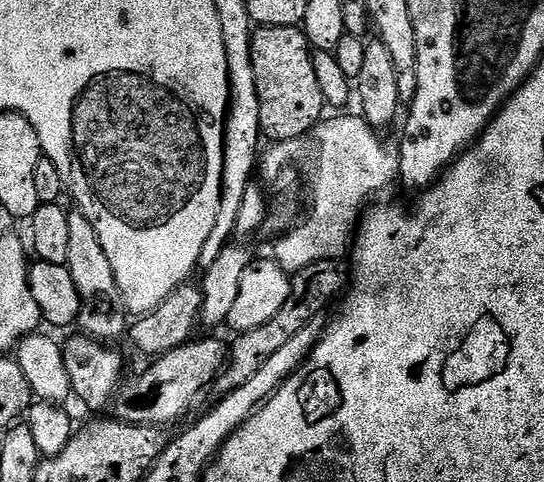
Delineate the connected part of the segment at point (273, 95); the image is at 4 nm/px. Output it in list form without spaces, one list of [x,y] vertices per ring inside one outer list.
[[[259,26],[251,38],[253,74],[256,75],[257,98],[260,99],[260,130],[271,142],[298,139],[312,133],[315,125],[324,119],[325,105],[321,86],[317,86],[317,74],[313,74],[312,47],[302,27]]]

